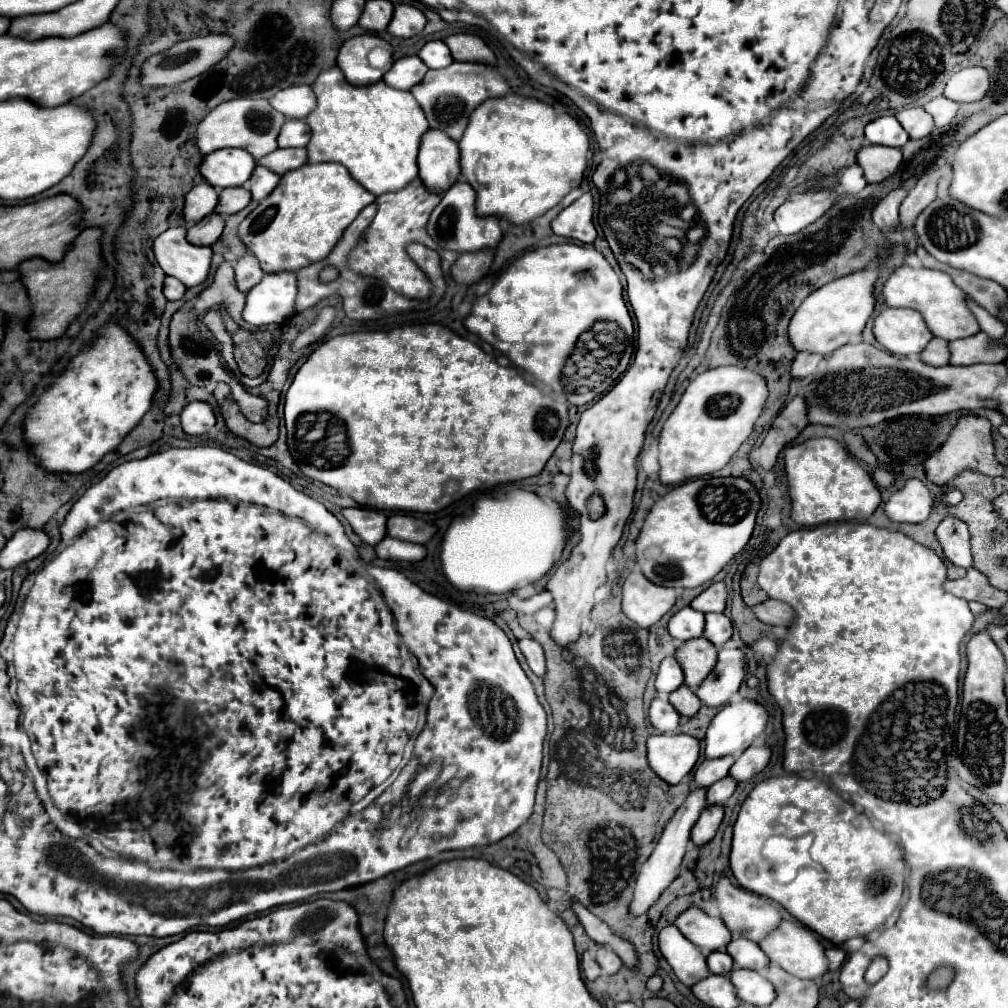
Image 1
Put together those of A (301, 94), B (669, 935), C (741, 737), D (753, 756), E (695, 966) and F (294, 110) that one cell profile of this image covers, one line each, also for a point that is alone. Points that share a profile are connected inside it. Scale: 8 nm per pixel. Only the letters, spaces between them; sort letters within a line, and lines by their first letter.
A F
B E
C
D

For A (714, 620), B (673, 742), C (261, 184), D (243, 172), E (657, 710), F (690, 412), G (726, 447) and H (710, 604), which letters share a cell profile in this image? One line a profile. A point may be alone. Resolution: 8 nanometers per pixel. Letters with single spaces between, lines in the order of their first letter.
A
B
C
D
E
F G
H

